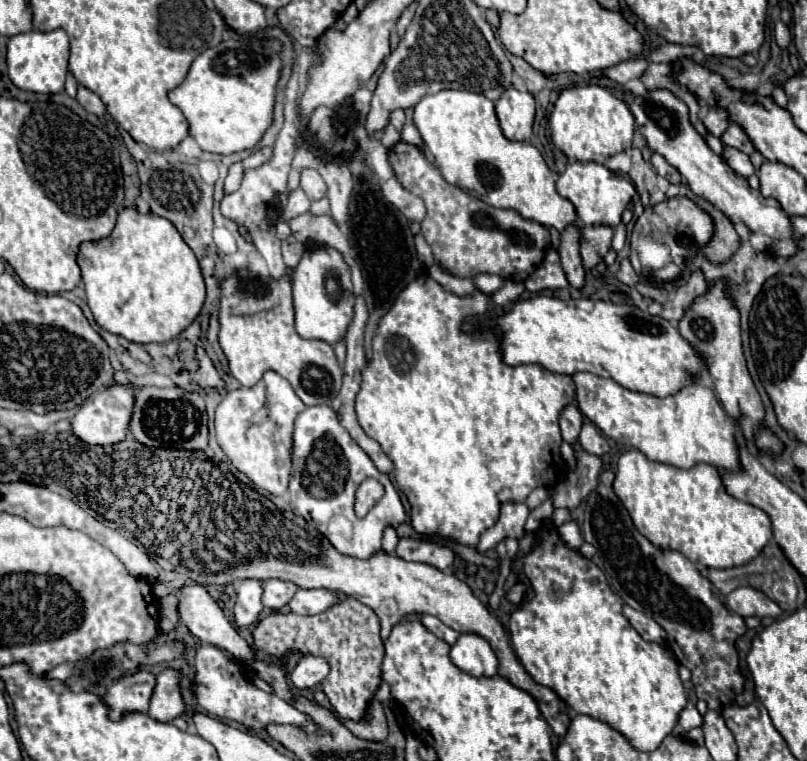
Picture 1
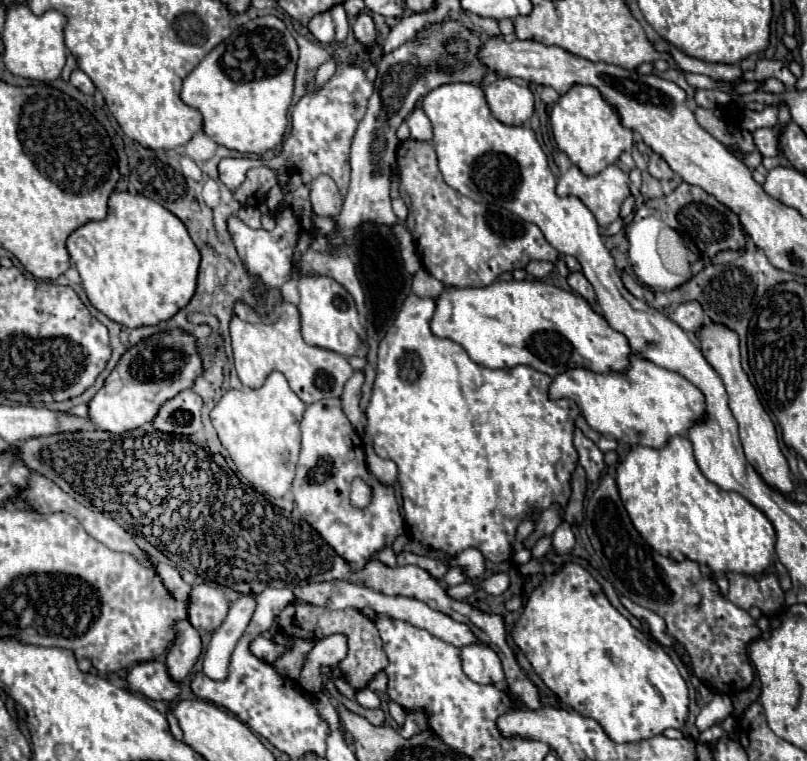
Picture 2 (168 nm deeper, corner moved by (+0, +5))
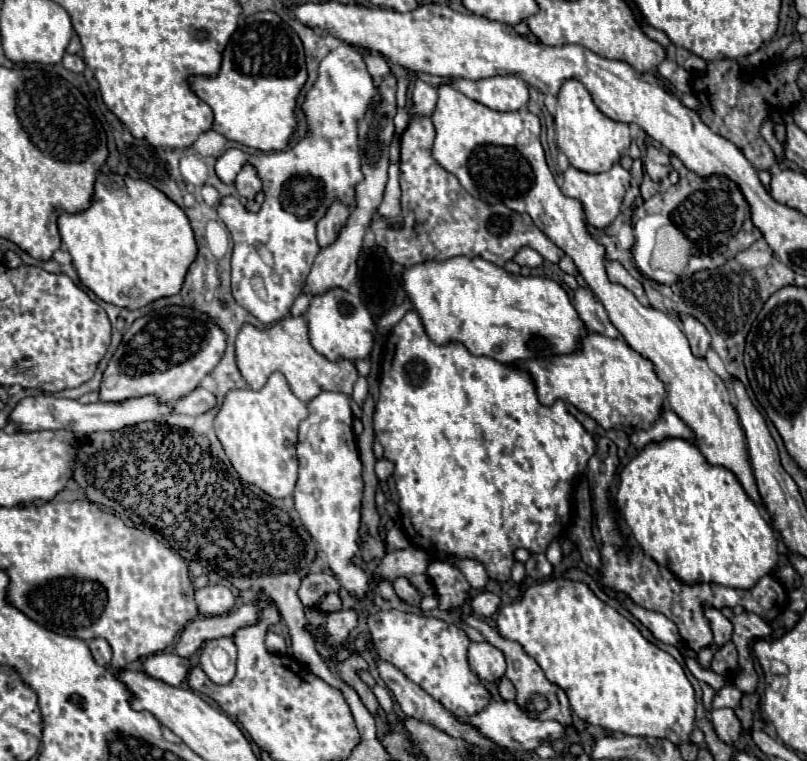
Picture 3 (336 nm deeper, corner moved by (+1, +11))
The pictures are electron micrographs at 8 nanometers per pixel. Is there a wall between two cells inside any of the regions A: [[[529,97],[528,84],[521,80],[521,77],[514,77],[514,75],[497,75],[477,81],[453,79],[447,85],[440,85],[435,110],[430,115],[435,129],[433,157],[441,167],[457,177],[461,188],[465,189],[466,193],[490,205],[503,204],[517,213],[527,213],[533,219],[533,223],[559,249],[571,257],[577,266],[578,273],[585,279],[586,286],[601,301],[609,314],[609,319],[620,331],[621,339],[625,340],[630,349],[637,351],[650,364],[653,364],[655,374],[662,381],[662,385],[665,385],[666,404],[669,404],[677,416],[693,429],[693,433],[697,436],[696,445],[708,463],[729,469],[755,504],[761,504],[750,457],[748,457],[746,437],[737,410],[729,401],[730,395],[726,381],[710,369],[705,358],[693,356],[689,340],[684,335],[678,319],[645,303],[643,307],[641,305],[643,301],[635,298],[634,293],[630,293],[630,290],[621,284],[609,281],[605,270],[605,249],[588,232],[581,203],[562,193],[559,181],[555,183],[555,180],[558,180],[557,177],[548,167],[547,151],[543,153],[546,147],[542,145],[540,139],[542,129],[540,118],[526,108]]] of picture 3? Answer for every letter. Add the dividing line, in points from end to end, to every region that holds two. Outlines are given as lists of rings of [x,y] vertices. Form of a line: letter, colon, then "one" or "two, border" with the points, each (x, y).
A: two, border (448, 83), (470, 98), (497, 111), (516, 110), (525, 107)

